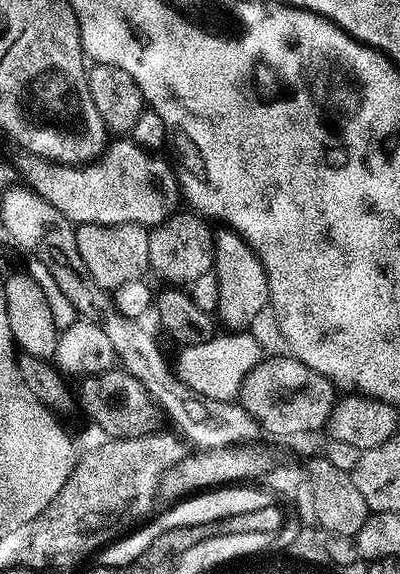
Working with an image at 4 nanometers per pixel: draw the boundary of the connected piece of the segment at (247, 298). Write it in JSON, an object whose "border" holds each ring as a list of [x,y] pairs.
{"border":[[[222,227],[213,234],[213,273],[219,278],[219,306],[215,316],[226,324],[229,330],[245,330],[257,320],[261,311],[266,311],[269,303],[267,274],[259,258],[238,232]]]}

